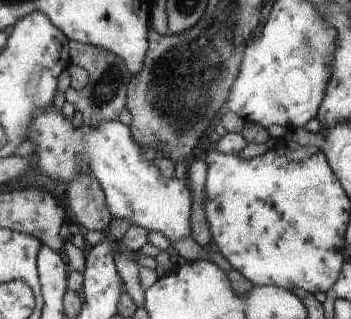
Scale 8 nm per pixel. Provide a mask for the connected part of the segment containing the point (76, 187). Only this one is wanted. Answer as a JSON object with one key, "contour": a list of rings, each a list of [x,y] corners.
{"contour":[[[83,171],[77,173],[67,186],[67,201],[69,201],[75,217],[89,231],[104,232],[112,220],[108,210],[106,195],[95,175]]]}

